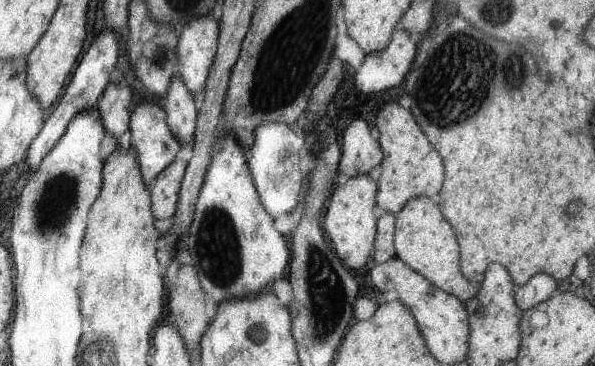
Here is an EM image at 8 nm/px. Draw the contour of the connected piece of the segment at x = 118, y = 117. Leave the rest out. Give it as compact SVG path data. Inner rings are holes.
M109 82L97 105L97 111L105 129L111 135L115 135L117 139L127 129L130 129L130 115L133 109L131 97L133 97L133 91L128 85L123 87L117 83Z

